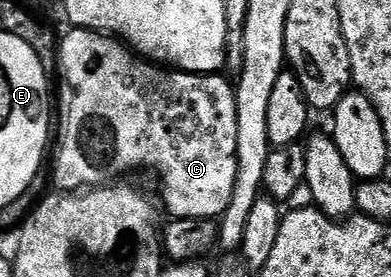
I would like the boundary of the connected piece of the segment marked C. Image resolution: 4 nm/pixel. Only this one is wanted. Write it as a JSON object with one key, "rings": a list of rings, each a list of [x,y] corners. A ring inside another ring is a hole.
{"rings":[[[70,29],[60,39],[57,66],[62,67],[62,99],[66,102],[52,151],[54,183],[59,192],[93,189],[117,180],[121,171],[151,167],[162,182],[161,206],[166,206],[174,219],[217,220],[225,214],[237,177],[237,97],[235,84],[229,83],[225,74],[193,75],[191,71],[167,69],[147,61],[109,34],[85,29]]]}

